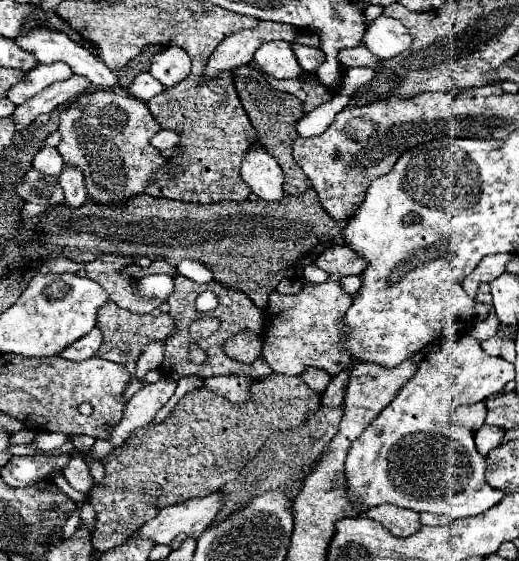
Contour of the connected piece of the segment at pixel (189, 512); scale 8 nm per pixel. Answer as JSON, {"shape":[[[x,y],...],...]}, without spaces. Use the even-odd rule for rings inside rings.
{"shape":[[[214,491],[204,497],[194,497],[184,503],[164,507],[158,517],[140,527],[138,537],[152,539],[154,543],[170,545],[178,533],[200,537],[202,531],[216,519],[222,509],[224,493]]]}

